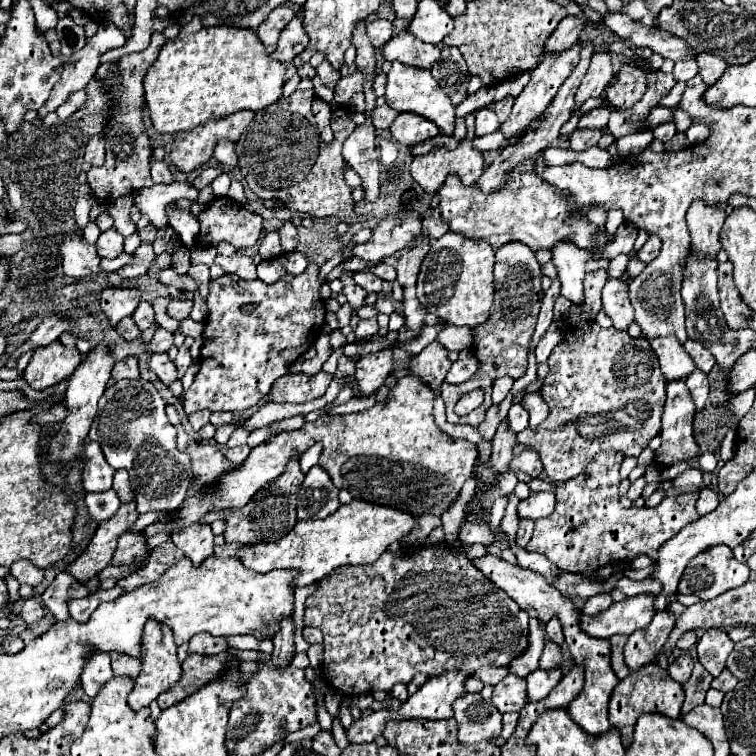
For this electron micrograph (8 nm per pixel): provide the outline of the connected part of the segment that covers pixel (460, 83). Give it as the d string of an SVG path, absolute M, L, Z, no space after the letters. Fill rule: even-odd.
M441 45L441 55L431 67L431 75L437 79L441 89L449 95L453 105L459 105L467 97L469 73L467 73L465 59L457 51L457 47Z

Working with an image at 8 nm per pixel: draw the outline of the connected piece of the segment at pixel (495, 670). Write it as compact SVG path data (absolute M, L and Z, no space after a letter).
M485 665L485 667L477 669L477 671L473 673L473 677L475 677L475 679L479 679L479 681L483 681L485 685L497 685L497 683L507 675L507 673L509 673L509 671L507 671L507 667Z

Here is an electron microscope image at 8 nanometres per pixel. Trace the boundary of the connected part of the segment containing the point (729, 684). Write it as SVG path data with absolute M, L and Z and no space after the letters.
M725 669L725 671L723 671L719 677L715 677L713 683L711 683L713 689L719 689L719 691L723 691L723 693L725 693L725 691L731 691L735 685L737 685L737 679L729 673L729 669Z

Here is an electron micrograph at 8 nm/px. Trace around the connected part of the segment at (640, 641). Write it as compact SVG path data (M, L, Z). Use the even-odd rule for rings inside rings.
M669 611L657 613L653 623L637 633L629 635L625 645L625 663L631 671L637 671L655 661L657 653L665 645L671 629L675 625L675 615Z

